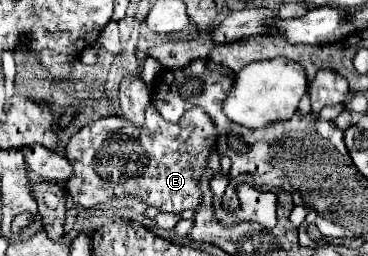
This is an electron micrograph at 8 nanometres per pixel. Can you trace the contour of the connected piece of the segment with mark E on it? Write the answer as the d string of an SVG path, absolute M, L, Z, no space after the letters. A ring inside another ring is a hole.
M151 103L145 109L145 125L125 125L121 117L107 115L99 121L93 121L85 125L77 135L71 137L67 145L67 159L73 165L75 177L67 183L71 197L81 207L95 207L111 199L119 199L123 195L133 195L135 199L143 201L149 207L155 207L163 213L179 213L183 209L193 209L199 205L201 195L197 193L197 177L203 173L203 167L207 165L209 149L217 141L217 129L211 121L211 117L201 107L191 107L177 123L165 121L155 105Z

